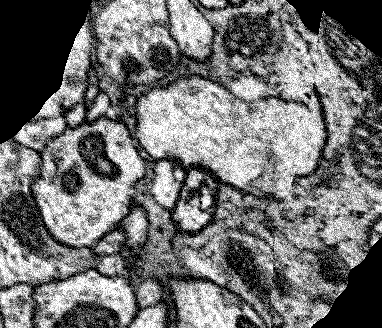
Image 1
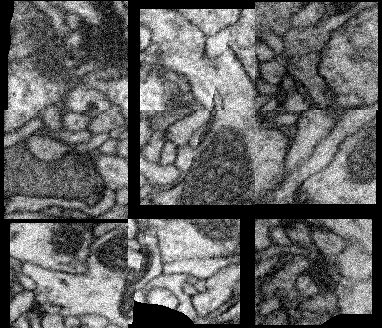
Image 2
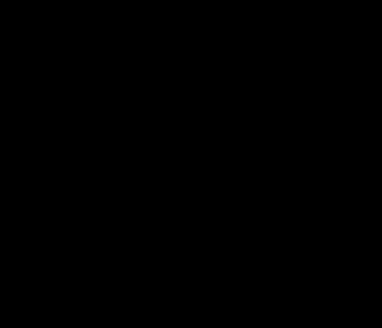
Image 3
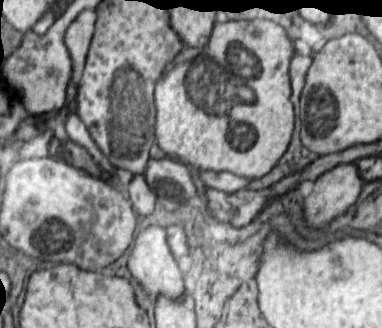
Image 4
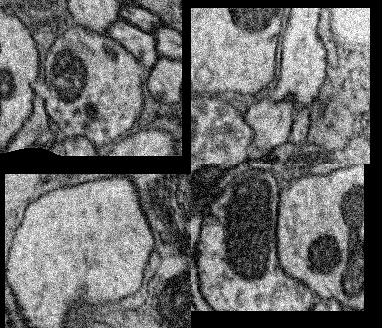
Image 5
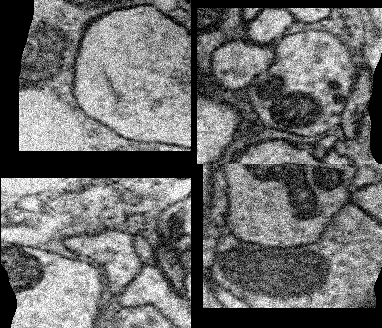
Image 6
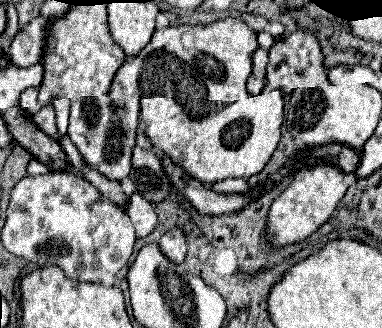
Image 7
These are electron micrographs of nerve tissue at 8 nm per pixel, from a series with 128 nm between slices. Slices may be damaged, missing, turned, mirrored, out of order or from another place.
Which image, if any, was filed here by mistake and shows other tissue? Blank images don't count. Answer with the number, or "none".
2

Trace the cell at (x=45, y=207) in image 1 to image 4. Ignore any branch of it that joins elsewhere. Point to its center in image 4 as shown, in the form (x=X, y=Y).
(x=227, y=108)

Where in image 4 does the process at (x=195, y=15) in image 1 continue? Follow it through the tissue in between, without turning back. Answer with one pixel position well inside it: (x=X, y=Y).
(x=334, y=193)

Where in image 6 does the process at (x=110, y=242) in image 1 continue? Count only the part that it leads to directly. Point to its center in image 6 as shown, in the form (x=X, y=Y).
(x=217, y=208)

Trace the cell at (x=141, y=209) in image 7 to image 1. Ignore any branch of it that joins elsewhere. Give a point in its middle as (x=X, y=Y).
(x=113, y=265)

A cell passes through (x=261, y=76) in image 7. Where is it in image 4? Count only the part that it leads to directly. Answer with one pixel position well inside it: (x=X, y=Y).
(x=300, y=66)

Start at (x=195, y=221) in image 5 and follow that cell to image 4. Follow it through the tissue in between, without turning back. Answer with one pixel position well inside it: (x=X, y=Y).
(x=1, y=127)

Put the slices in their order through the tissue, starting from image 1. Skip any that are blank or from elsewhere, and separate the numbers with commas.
1, 6, 5, 4, 7

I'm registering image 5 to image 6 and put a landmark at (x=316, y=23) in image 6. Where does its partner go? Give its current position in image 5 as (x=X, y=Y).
(x=156, y=98)

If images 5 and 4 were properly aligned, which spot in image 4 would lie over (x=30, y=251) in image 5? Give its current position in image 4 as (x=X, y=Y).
(x=270, y=272)

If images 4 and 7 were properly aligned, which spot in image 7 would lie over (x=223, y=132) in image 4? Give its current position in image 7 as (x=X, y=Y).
(x=210, y=126)

